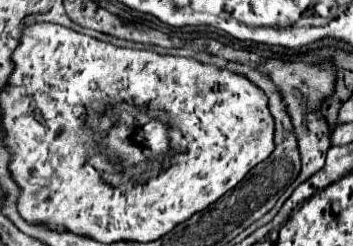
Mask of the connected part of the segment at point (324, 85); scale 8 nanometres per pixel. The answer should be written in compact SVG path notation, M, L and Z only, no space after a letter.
M250 59L250 67L256 71L268 75L272 83L276 83L276 89L280 91L288 117L292 119L292 127L296 131L298 147L300 147L300 175L296 179L308 179L312 177L326 159L326 151L330 147L330 129L326 125L326 119L320 113L320 103L326 95L334 91L334 71L332 65L308 65L308 63L288 63L278 59L266 59L266 61L254 61Z

